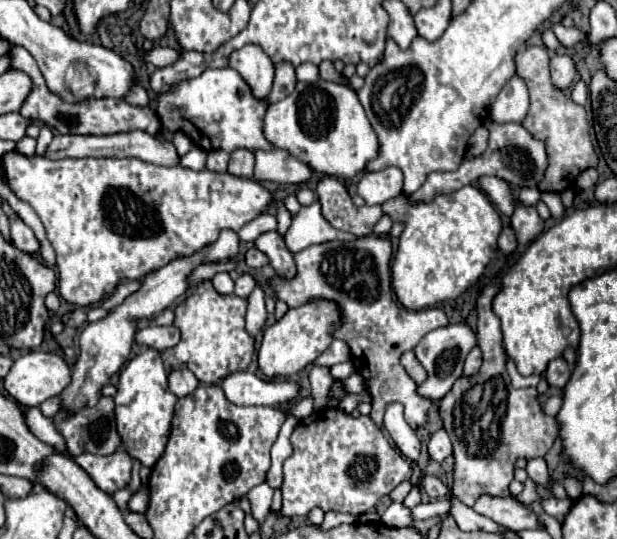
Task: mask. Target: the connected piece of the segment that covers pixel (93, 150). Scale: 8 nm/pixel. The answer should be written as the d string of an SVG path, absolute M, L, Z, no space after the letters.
M141 130L135 132L125 132L125 134L107 134L107 136L73 136L73 134L57 134L53 138L53 142L47 146L47 150L41 154L43 158L85 158L85 156L93 156L93 158L101 158L101 156L111 156L111 158L139 158L151 164L161 164L161 166L177 166L179 162L179 154L175 152L175 146L167 140L159 140L151 134L145 134Z

